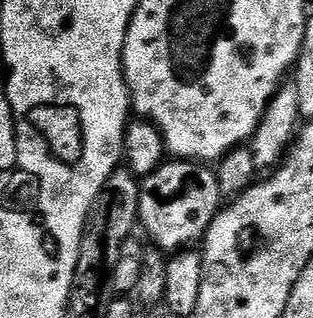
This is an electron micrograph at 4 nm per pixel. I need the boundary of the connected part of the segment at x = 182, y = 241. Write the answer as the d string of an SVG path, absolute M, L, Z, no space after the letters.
M170 158L161 163L155 173L144 176L140 187L140 226L145 226L146 233L153 235L157 242L154 244L166 253L176 253L200 244L209 232L211 221L223 206L216 170L192 159Z

